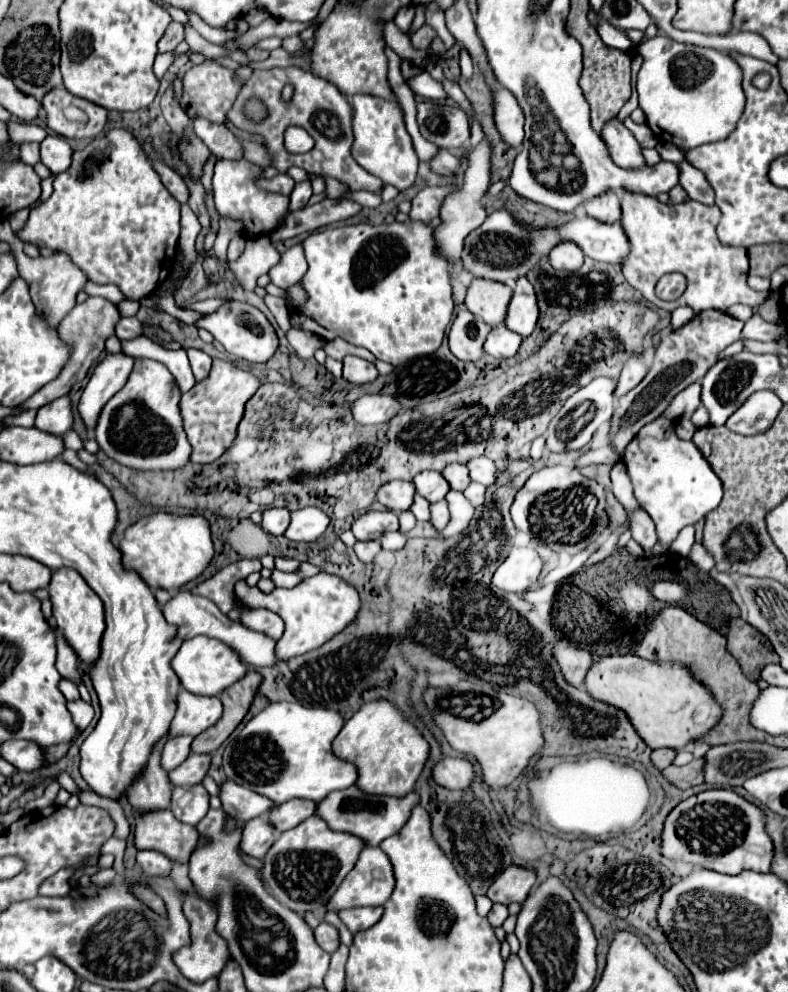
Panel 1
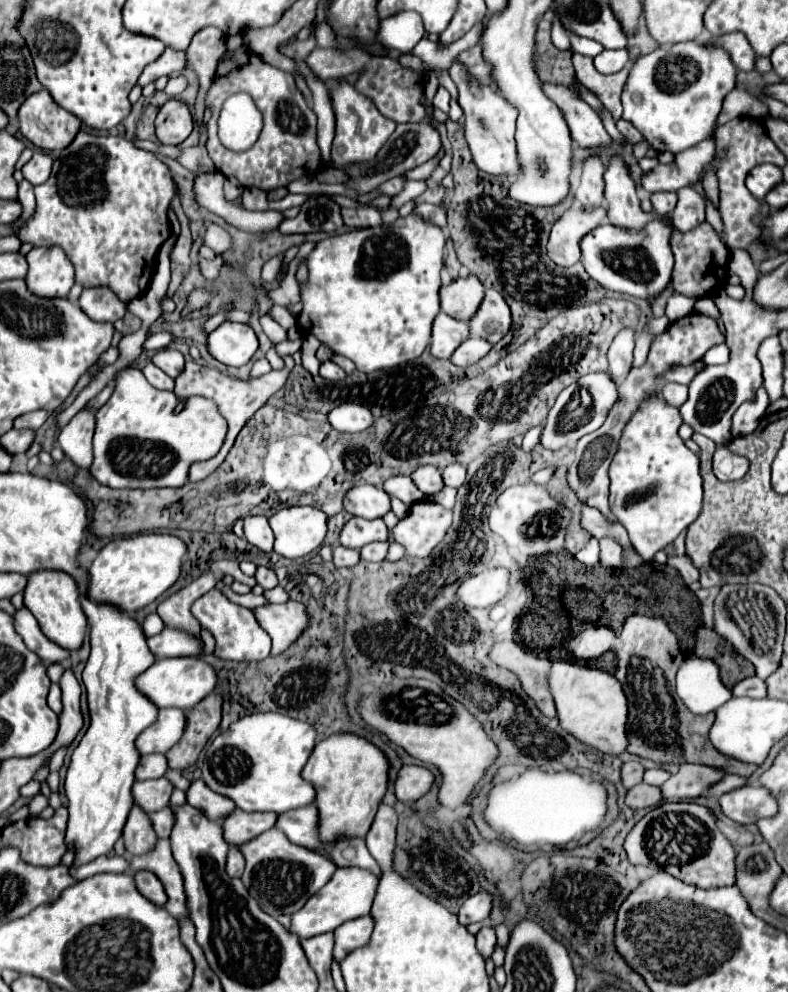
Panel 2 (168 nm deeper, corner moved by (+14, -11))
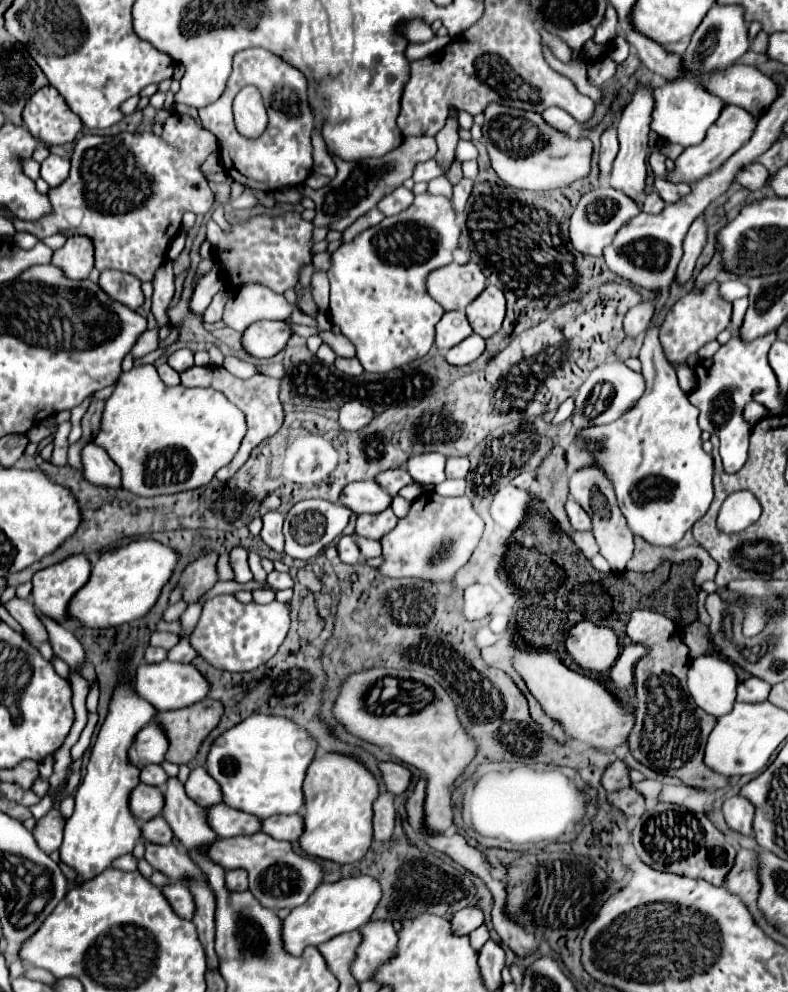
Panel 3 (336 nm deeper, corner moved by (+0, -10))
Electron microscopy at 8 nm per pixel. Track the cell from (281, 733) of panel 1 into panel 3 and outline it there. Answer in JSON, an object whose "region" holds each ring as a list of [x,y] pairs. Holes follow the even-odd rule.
{"region":[[[254,714],[226,730],[210,748],[206,770],[222,788],[224,804],[250,812],[258,818],[296,814],[304,808],[304,776],[314,760],[318,742],[288,718]]]}

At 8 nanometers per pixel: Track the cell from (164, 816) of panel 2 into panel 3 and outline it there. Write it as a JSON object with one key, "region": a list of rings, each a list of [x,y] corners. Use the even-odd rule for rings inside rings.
{"region":[[[156,816],[150,822],[146,822],[142,826],[142,836],[150,842],[156,842],[156,844],[170,844],[174,838],[168,822],[164,822],[162,816]]]}

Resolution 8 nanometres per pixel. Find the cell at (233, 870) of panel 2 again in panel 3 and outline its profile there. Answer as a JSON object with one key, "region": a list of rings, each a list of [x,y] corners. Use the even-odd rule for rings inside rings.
{"region":[[[228,870],[226,886],[228,886],[228,890],[248,890],[248,872],[246,870]]]}

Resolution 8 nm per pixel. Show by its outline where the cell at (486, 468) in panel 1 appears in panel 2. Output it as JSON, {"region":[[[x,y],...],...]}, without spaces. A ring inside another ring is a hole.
{"region":[[[460,463],[448,465],[448,467],[442,471],[442,479],[444,479],[444,485],[460,487],[460,485],[464,485],[464,481],[466,481],[466,467],[460,465]]]}

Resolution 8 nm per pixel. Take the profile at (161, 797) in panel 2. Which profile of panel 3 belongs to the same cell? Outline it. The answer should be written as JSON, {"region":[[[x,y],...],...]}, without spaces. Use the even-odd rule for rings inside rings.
{"region":[[[138,784],[130,794],[130,810],[140,822],[148,822],[160,816],[164,810],[164,794],[160,788]]]}

